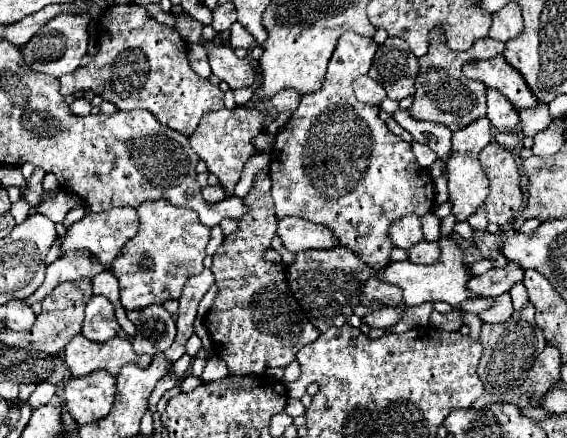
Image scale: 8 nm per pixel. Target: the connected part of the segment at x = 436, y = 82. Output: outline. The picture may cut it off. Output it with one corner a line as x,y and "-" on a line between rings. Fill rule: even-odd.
439,25
429,31
429,51
419,57
419,73
415,79
415,95
413,103
407,109
411,117
423,119
423,121
433,121
433,123
445,123
449,125
451,131
457,131
471,121
477,121
479,117
487,115
487,87
481,81
471,81
463,75
463,65
469,61
481,61
481,59
491,59
499,57
505,51
505,43
495,41
495,39
477,39
471,49
457,53
451,51
445,39
445,29

